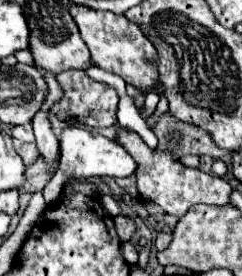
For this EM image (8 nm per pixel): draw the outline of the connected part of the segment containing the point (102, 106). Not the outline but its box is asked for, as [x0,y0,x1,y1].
[53,70,119,128]

